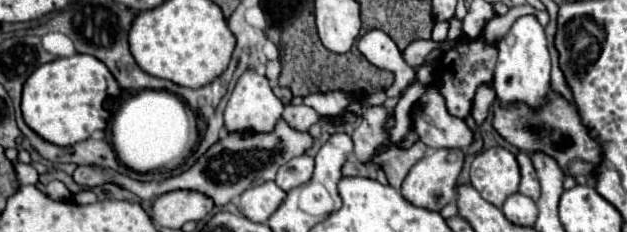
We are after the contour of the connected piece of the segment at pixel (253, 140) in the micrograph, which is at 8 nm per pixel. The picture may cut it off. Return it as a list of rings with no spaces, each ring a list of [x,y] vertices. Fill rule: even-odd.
[[[279,119],[277,125],[273,127],[273,131],[269,131],[269,133],[253,133],[253,131],[247,131],[243,135],[237,131],[235,133],[223,133],[221,139],[215,145],[211,145],[207,149],[207,153],[203,153],[193,163],[193,167],[189,167],[185,173],[169,177],[165,181],[141,183],[141,181],[135,181],[127,175],[115,173],[113,169],[105,169],[99,165],[77,167],[73,173],[73,179],[81,187],[89,187],[89,189],[105,185],[105,183],[113,183],[113,185],[119,185],[121,189],[127,189],[129,193],[137,195],[141,201],[153,201],[155,197],[169,193],[169,191],[177,191],[177,189],[191,189],[191,191],[199,191],[199,193],[211,197],[215,207],[223,207],[229,201],[233,201],[235,197],[239,197],[245,189],[273,181],[275,173],[281,165],[285,165],[293,157],[303,155],[309,147],[313,147],[313,137],[309,133],[297,131],[297,129],[289,127],[289,123],[285,119]]]

